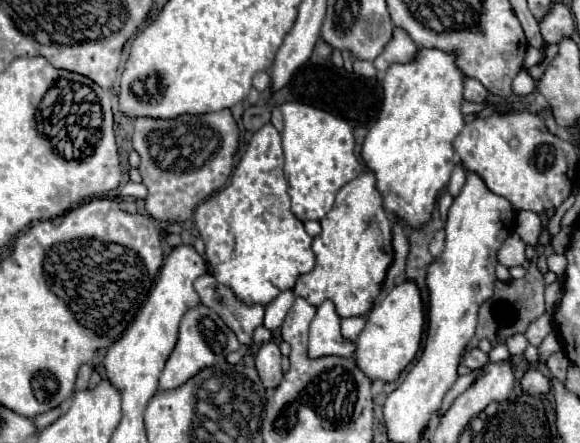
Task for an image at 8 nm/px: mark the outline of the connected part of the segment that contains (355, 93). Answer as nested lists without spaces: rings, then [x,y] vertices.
[[[313,56],[307,64],[303,64],[291,78],[291,82],[281,90],[283,102],[295,100],[321,110],[327,110],[335,116],[341,116],[351,126],[373,126],[379,116],[383,104],[383,88],[377,78],[363,78],[359,74],[347,72],[345,68],[333,66],[331,60],[319,60]]]

